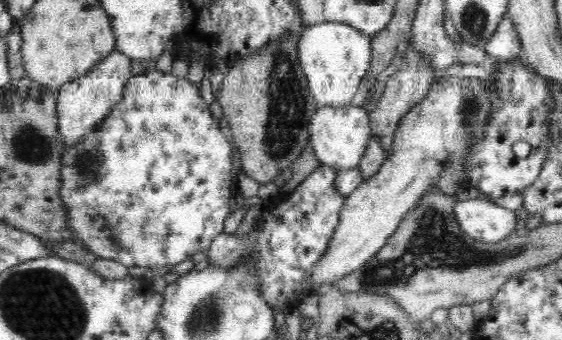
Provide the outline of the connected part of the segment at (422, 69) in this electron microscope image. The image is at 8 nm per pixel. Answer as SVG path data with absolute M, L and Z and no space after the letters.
M409 44L402 55L402 61L398 66L398 70L388 77L376 110L369 113L371 133L382 141L382 147L384 147L386 156L390 150L397 124L410 108L414 108L415 104L420 102L420 100L424 100L423 98L427 95L432 81L435 79L434 71L430 67L430 63L426 59L422 59L420 53L414 47L410 47Z

